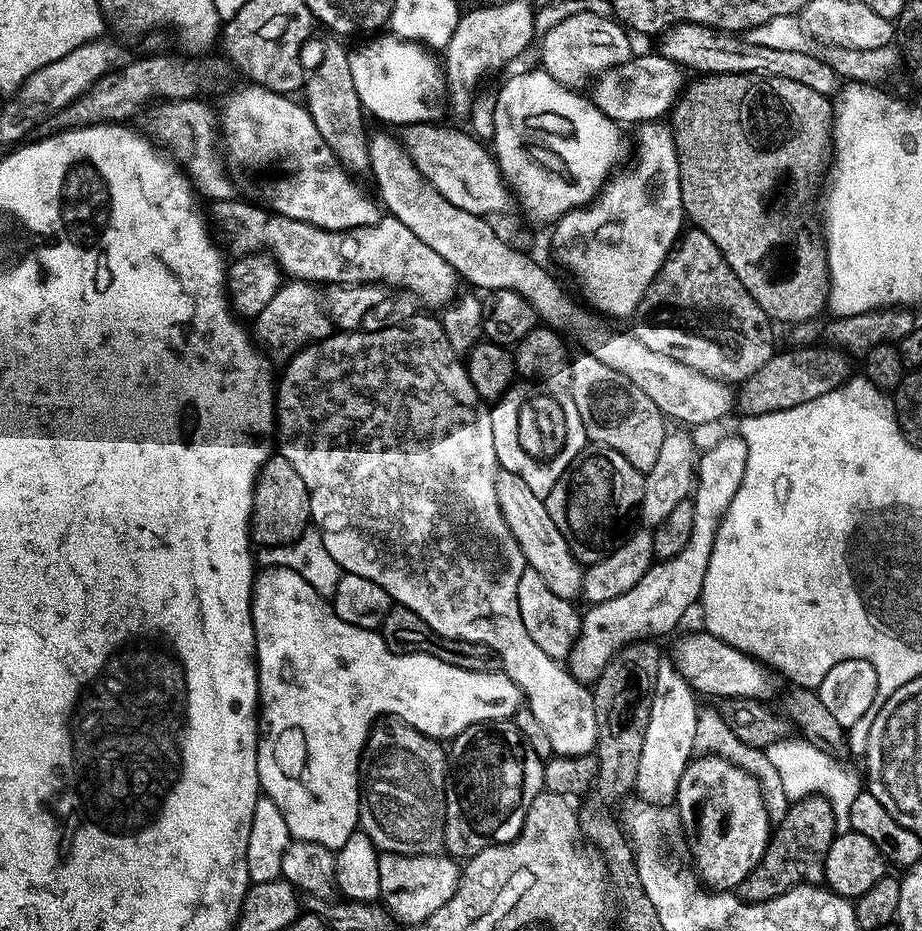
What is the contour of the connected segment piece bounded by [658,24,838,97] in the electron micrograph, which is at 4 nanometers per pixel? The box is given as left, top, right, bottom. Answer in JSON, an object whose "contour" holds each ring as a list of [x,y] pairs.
{"contour":[[[674,24],[664,29],[659,40],[659,55],[670,58],[685,70],[694,68],[698,74],[725,72],[787,78],[789,82],[802,82],[802,86],[810,86],[810,90],[818,90],[818,94],[826,97],[831,97],[838,88],[835,70],[820,59],[819,55],[811,56],[811,51],[808,50],[773,50],[771,47],[751,45],[745,38],[707,28],[704,24]]]}

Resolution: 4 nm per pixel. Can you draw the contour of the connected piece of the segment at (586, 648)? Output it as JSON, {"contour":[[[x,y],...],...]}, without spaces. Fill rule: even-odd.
{"contour":[[[732,434],[732,436],[724,436],[708,453],[701,455],[699,457],[698,463],[696,465],[696,478],[694,481],[694,499],[692,500],[692,509],[694,510],[694,526],[692,527],[692,533],[690,534],[690,542],[686,546],[682,546],[682,551],[678,554],[674,554],[674,558],[669,560],[656,560],[651,568],[646,570],[646,574],[642,574],[642,578],[638,578],[638,582],[634,586],[630,586],[630,590],[626,590],[626,594],[618,594],[618,598],[610,598],[606,602],[601,604],[593,604],[585,611],[580,617],[580,632],[576,636],[576,644],[572,648],[572,655],[568,657],[566,664],[570,669],[573,676],[581,682],[592,682],[595,681],[596,677],[599,676],[600,671],[610,663],[616,653],[622,651],[628,644],[633,644],[635,640],[652,640],[653,638],[660,638],[656,636],[664,636],[667,632],[672,632],[676,628],[676,623],[687,614],[691,608],[700,599],[700,591],[702,590],[702,582],[706,578],[706,566],[710,566],[710,554],[712,553],[712,547],[714,546],[714,538],[716,537],[716,531],[718,526],[724,521],[724,515],[726,510],[730,506],[730,502],[734,500],[734,494],[738,490],[738,486],[742,482],[742,474],[746,470],[746,442],[738,434]]]}

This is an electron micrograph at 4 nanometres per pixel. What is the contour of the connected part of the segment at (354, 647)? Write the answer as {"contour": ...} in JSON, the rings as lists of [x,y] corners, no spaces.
{"contour":[[[286,566],[261,567],[257,571],[256,580],[252,583],[252,621],[254,622],[254,638],[256,639],[256,673],[260,687],[258,716],[262,721],[262,735],[256,746],[258,778],[263,795],[269,796],[274,802],[274,806],[278,806],[278,810],[282,810],[282,818],[286,818],[286,826],[290,830],[290,834],[297,840],[314,842],[318,846],[337,850],[345,846],[346,840],[358,831],[364,744],[378,718],[398,718],[403,724],[408,724],[414,730],[418,730],[422,735],[428,736],[434,741],[448,742],[475,724],[507,721],[519,708],[522,708],[520,687],[503,670],[471,672],[470,669],[463,668],[465,666],[463,663],[439,660],[437,656],[431,656],[428,652],[393,650],[379,631],[354,626],[350,622],[342,622],[342,618],[336,616],[331,603],[325,597],[320,596],[318,590],[314,590],[314,586],[310,586],[310,582],[306,582],[306,578],[302,578],[302,574],[294,574],[294,570],[290,570]]]}

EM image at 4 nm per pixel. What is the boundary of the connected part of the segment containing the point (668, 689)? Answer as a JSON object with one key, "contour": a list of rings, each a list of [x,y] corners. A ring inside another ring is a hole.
{"contour":[[[661,663],[656,684],[652,687],[652,705],[650,718],[646,722],[646,738],[642,738],[642,758],[638,762],[635,791],[641,792],[641,797],[651,798],[661,805],[668,806],[675,801],[678,782],[686,770],[689,760],[693,759],[696,747],[694,746],[694,730],[696,729],[696,713],[698,711],[697,693],[682,678],[682,674],[671,663]]]}

